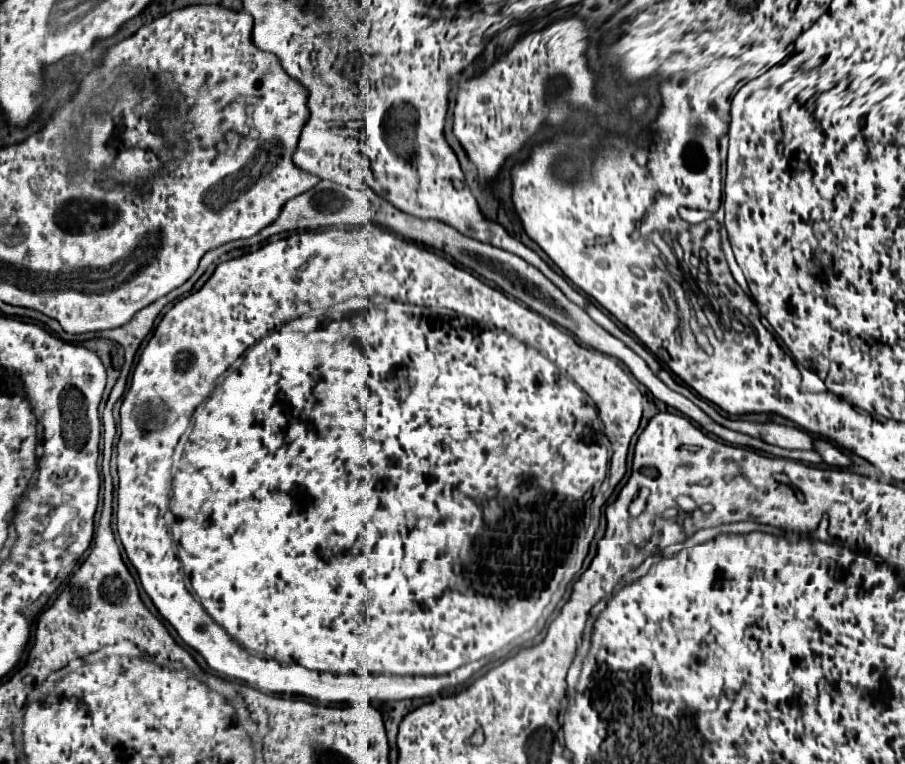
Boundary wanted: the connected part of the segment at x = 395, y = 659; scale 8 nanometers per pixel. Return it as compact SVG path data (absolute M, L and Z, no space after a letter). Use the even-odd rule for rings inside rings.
M365 225L365 227L355 227L355 229L319 229L319 231L309 231L309 233L293 233L285 239L277 239L277 241L273 239L265 247L261 247L253 253L247 253L239 259L231 259L227 263L217 265L215 273L203 285L203 289L177 301L163 315L161 323L157 325L153 339L149 339L147 347L141 353L141 359L139 359L135 373L133 373L131 387L129 387L127 395L123 397L123 405L121 405L121 439L119 439L119 451L117 451L117 467L119 467L117 531L119 531L121 543L125 547L129 561L133 563L133 567L139 573L143 589L147 591L147 595L155 603L161 617L165 621L169 621L175 627L175 631L179 633L179 637L189 647L199 651L205 657L207 665L211 669L219 671L221 675L245 681L245 683L249 683L249 687L259 689L263 693L281 693L281 695L293 693L297 697L307 697L319 705L329 705L329 703L353 705L359 701L399 701L399 699L413 699L413 697L429 697L429 695L439 693L441 689L457 687L459 683L469 679L473 669L461 671L463 669L461 665L477 661L481 657L489 659L489 661L495 661L497 657L505 657L513 647L517 647L521 643L523 635L527 635L529 629L535 627L535 623L539 621L543 609L551 601L553 591L559 587L559 583L563 579L563 573L567 567L567 551L571 551L571 543L575 543L575 535L579 535L579 531L583 529L583 507L587 505L587 499L591 497L593 489L599 487L599 483L603 483L603 479L607 477L607 465L609 465L609 449L605 449L607 441L611 441L611 445L613 445L611 449L613 449L615 457L627 457L629 441L635 435L635 431L639 429L641 411L643 411L643 395L641 395L638 385L633 382L631 374L617 359L603 355L595 349L589 349L589 347L579 347L571 335L563 333L557 325L553 325L543 315L531 311L529 307L517 303L511 297L505 297L499 289L485 285L481 279L477 279L469 271L459 269L453 263L449 263L445 257L441 257L441 255L437 255L425 247L419 247L411 241L401 239L393 231L387 231L379 225ZM351 297L369 299L369 307L365 311L349 311L349 313L337 311L337 313L325 313L319 317L307 315L309 311L329 309L329 307L343 303ZM210 397L211 399L207 401L201 415L195 419L195 427L193 427L195 416L193 411L199 407L201 401Z

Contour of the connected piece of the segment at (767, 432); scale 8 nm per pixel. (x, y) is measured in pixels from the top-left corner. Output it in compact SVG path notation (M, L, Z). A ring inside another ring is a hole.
M661 369L657 373L657 377L673 391L681 393L683 397L690 399L697 407L701 407L711 419L715 419L719 425L727 427L727 429L735 429L739 433L745 433L745 435L751 435L755 439L761 439L769 445L777 445L777 447L785 447L785 449L815 449L815 437L813 435L807 435L807 431L801 431L799 427L787 427L787 425L777 425L777 423L751 423L751 421L745 421L745 419L731 419L731 417L725 417L721 415L711 403L707 403L705 399L697 397L695 393L685 387L685 385L679 385L665 369Z

